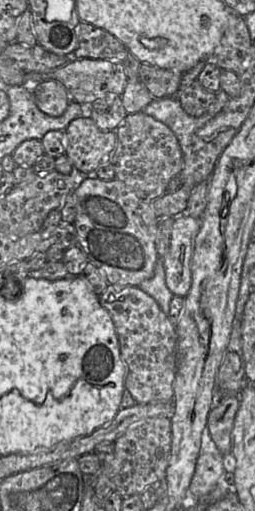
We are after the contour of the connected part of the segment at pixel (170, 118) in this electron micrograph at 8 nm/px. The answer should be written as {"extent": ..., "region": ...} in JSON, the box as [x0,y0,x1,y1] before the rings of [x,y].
{"extent":[142,89,229,156],"region":[[[220,89],[216,93],[215,102],[210,105],[206,113],[199,117],[188,115],[183,110],[177,97],[153,99],[142,112],[171,129],[179,142],[184,156],[190,153],[193,134],[213,119],[222,110],[228,100],[229,96],[227,93]]]}

